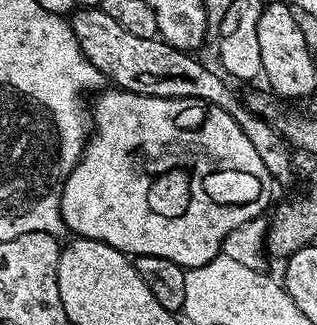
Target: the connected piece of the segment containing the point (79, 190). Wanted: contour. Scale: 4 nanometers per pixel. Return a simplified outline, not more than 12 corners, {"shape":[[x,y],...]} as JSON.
{"shape":[[119,87],[65,230],[186,271],[273,204],[222,107]]}

